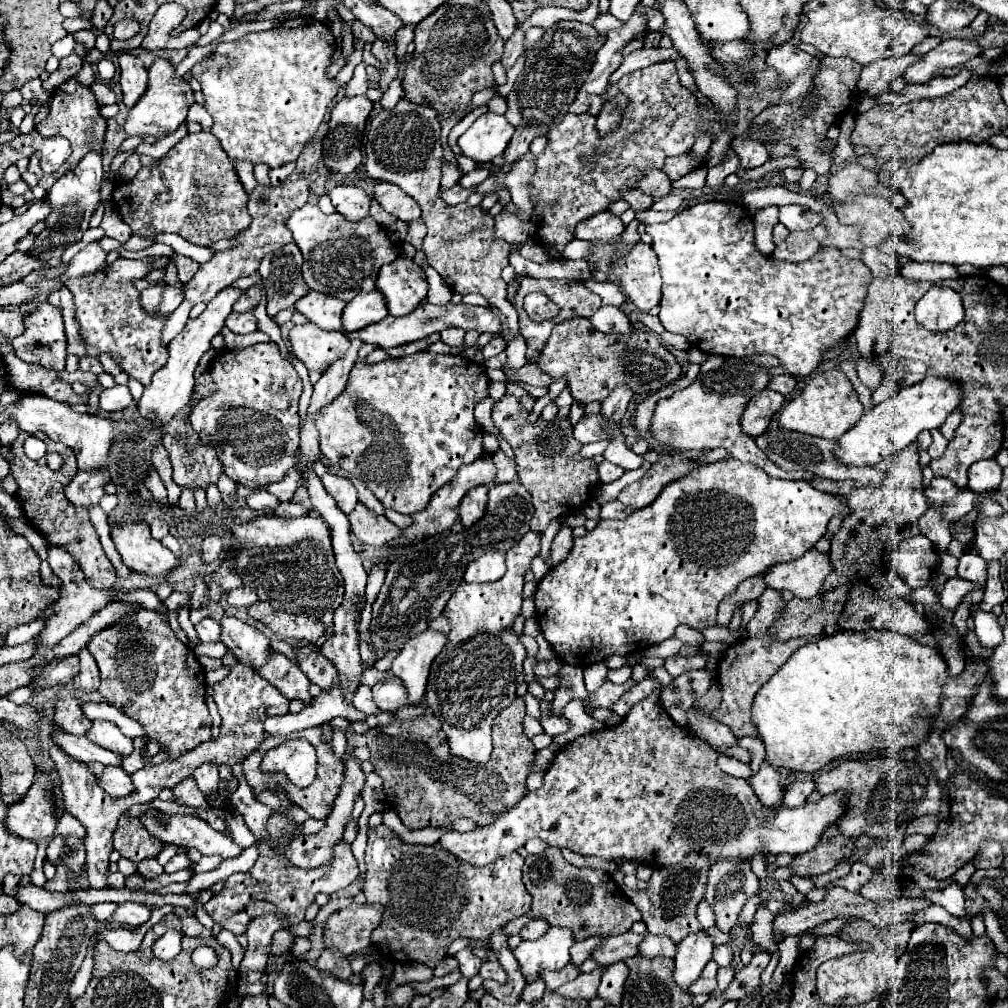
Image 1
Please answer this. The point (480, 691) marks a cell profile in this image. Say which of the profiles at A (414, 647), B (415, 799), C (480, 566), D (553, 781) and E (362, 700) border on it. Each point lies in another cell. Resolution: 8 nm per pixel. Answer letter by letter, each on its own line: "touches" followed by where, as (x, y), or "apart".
A: touches (430, 666)
B: touches (491, 736)
C: touches (493, 581)
D: apart
E: apart

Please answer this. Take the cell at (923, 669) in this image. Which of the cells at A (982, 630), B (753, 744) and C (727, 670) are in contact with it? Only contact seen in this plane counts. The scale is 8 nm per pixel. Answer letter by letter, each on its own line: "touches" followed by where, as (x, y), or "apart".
A: apart
B: touches (764, 748)
C: touches (769, 679)

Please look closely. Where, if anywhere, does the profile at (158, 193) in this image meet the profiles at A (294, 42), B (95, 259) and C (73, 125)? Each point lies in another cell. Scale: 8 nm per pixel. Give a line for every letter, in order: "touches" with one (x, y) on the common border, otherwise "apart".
A: touches (221, 145)
B: apart
C: apart

